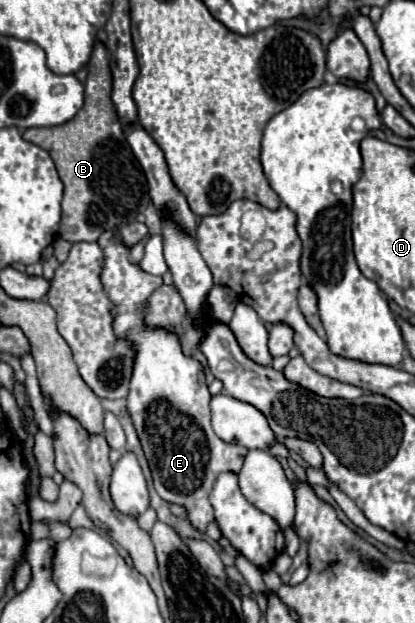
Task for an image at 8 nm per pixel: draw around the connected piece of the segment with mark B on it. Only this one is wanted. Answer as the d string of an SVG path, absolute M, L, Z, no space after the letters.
M96 40L90 62L84 106L76 118L52 126L52 128L28 128L24 138L52 156L60 180L64 182L62 200L62 220L58 236L68 242L96 242L104 230L116 228L136 214L144 212L150 202L146 176L136 162L132 148L128 146L122 124L114 112L112 100L112 74L110 74L110 54L106 46Z

